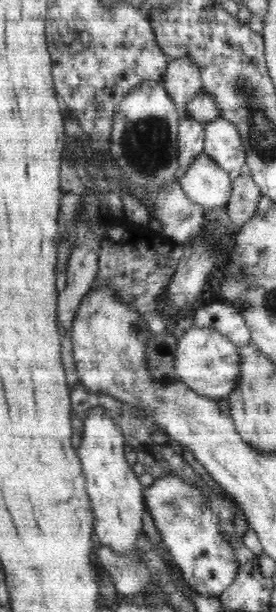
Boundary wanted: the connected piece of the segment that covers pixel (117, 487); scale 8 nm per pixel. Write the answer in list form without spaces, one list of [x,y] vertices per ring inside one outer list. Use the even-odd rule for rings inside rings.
[[[96,410],[83,423],[83,436],[77,447],[90,505],[94,510],[94,535],[101,546],[118,554],[133,550],[143,531],[145,500],[138,476],[126,462],[124,434],[111,414]]]

